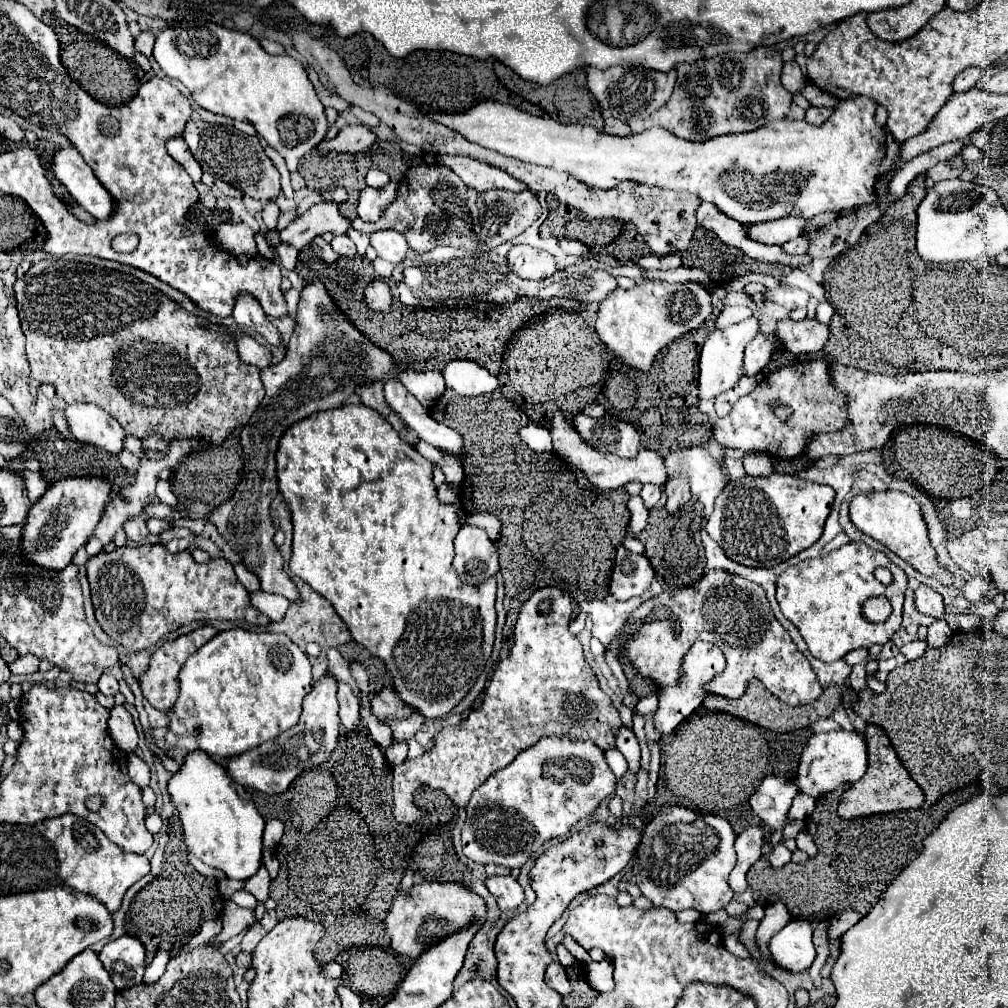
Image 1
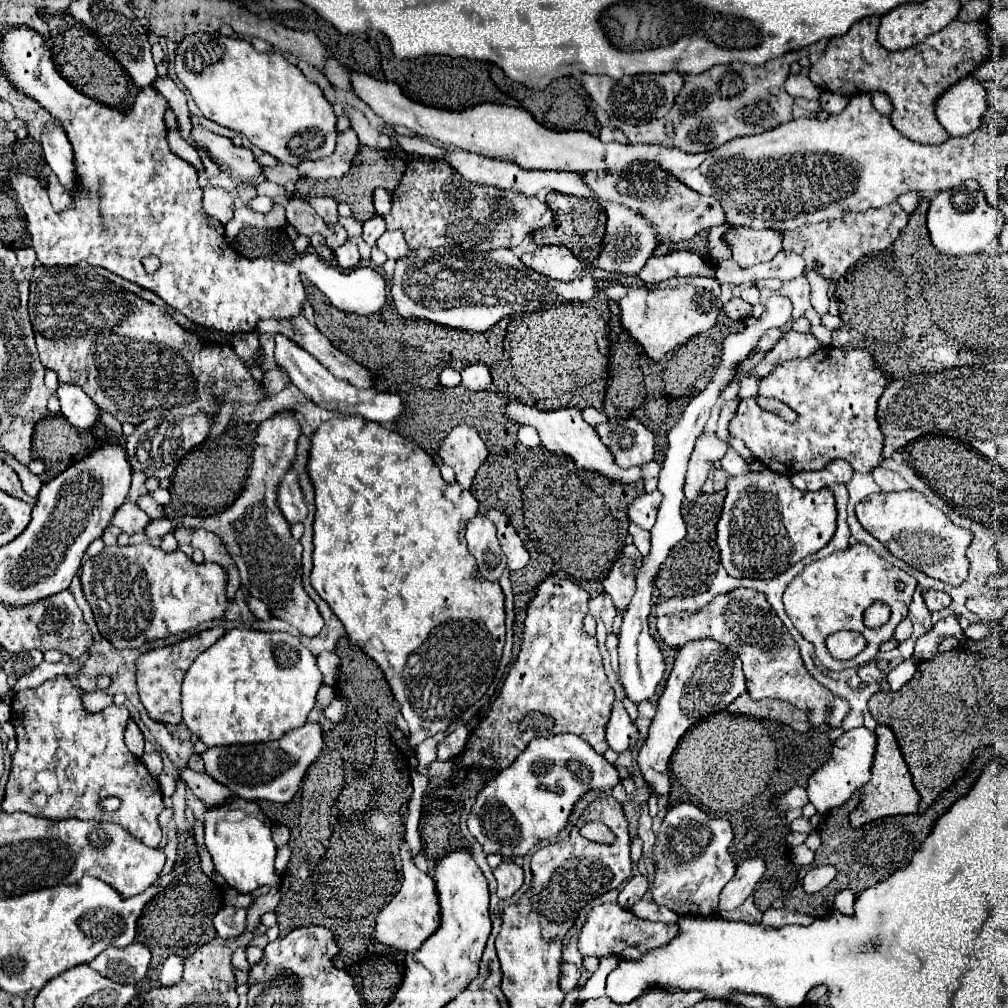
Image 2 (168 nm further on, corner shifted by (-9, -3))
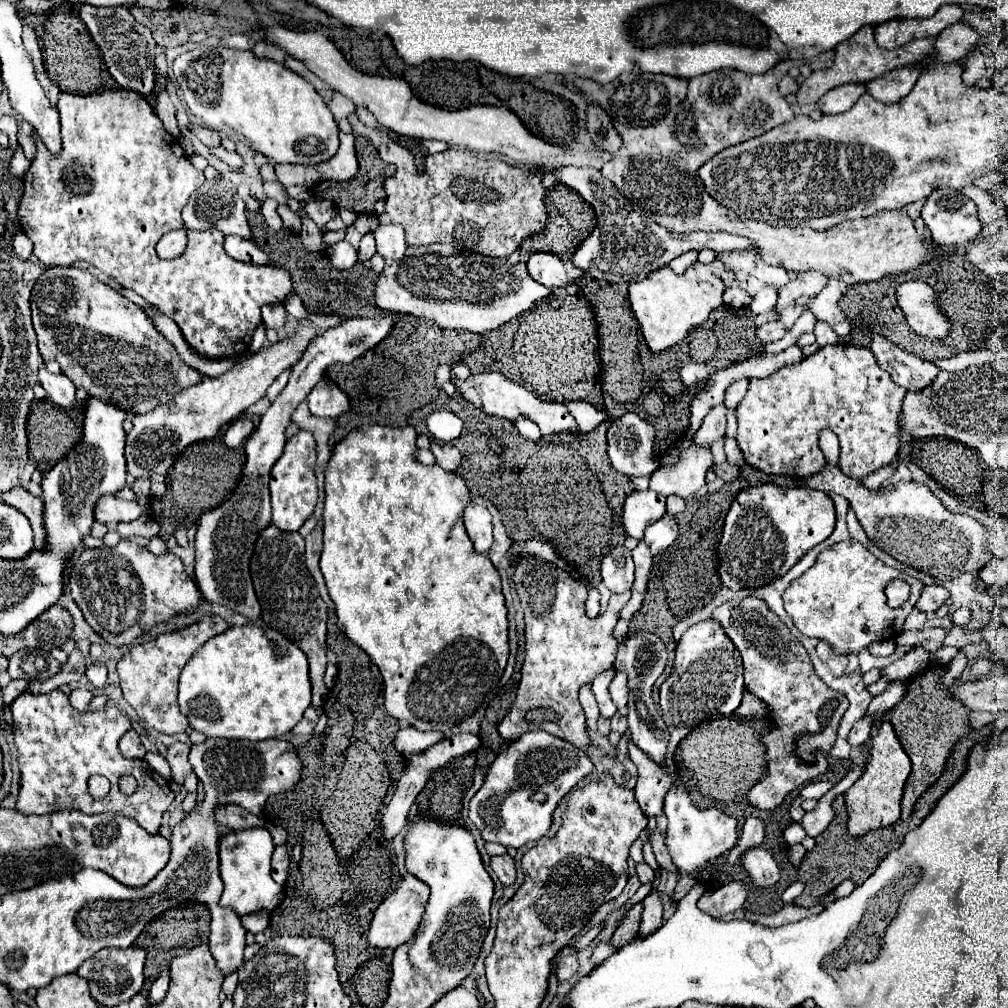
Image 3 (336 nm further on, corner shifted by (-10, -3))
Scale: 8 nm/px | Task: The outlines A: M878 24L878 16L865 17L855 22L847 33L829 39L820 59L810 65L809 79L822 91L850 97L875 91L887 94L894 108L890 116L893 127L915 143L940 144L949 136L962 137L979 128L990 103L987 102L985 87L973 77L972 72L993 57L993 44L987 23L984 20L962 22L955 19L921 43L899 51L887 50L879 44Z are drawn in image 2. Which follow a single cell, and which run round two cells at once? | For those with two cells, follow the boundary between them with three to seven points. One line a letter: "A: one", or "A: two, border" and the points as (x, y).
A: two, border (971, 74), (966, 74), (949, 86), (934, 103), (934, 116), (950, 135)

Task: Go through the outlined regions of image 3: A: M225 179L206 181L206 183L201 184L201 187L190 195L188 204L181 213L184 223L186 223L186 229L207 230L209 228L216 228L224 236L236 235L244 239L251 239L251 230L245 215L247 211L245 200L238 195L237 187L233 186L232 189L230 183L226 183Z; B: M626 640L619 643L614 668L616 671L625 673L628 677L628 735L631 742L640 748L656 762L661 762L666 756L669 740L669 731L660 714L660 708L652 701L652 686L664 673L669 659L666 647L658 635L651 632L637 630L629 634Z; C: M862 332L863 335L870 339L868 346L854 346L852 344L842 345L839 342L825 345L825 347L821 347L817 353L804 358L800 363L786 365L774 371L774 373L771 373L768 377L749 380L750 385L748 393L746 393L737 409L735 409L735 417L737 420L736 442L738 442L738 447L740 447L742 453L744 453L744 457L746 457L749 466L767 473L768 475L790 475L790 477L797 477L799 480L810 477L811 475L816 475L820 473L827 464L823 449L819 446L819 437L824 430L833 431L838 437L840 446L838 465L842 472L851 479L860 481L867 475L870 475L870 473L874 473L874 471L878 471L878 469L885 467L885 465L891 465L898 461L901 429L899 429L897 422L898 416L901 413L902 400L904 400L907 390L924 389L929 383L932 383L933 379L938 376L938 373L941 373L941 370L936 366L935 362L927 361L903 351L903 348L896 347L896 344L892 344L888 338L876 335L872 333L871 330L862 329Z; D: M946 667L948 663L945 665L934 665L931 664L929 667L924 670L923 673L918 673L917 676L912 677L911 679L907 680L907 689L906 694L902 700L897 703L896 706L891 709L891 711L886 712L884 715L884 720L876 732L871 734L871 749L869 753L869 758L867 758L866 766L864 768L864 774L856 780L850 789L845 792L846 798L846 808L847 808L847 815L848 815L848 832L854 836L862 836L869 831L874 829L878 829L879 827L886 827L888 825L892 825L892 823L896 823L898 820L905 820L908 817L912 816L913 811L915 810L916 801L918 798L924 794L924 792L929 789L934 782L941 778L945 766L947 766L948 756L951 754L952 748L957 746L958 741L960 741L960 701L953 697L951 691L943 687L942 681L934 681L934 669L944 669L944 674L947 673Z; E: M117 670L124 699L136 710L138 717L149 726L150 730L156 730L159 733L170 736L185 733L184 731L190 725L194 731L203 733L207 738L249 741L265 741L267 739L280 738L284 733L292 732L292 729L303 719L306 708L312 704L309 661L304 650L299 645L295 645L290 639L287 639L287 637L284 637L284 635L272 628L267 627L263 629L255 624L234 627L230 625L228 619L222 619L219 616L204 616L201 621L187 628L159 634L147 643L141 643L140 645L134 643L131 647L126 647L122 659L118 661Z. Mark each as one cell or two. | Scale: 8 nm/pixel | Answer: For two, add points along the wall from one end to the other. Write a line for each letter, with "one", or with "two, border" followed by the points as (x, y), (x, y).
A: one
B: one
C: two, border (868, 346), (877, 362), (906, 390)
D: two, border (884, 720), (891, 724), (910, 762), (910, 771), (900, 802), (901, 819)
E: two, border (230, 625), (220, 634), (210, 638), (181, 669), (178, 680), (177, 704), (189, 724)

